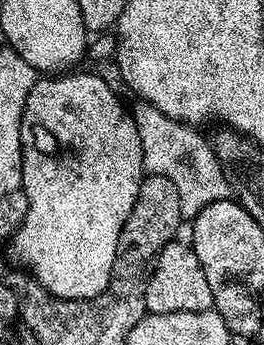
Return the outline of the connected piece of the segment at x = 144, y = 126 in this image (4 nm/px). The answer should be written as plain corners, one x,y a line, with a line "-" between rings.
137,102
132,114
142,140
143,165
150,175
162,175
170,179
178,190
179,211
183,220
192,221
210,203
227,200
231,185
223,162
213,144
204,139
200,131
183,122
170,119
164,112
148,102

